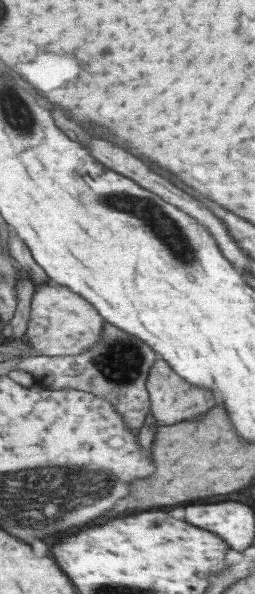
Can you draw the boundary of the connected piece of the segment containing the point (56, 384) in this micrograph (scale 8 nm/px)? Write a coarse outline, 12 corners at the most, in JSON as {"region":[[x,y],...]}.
{"region":[[105,323],[85,354],[19,358],[49,390],[106,398],[138,431],[158,357]]}

